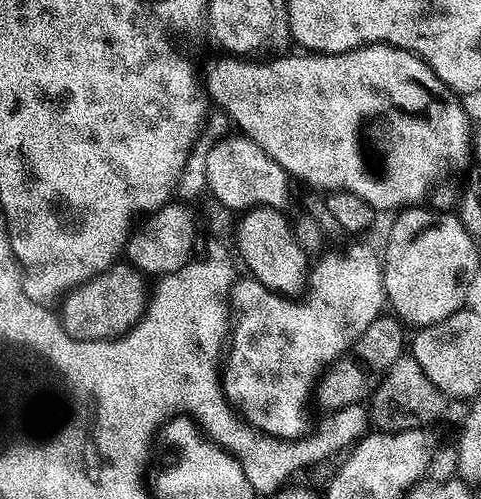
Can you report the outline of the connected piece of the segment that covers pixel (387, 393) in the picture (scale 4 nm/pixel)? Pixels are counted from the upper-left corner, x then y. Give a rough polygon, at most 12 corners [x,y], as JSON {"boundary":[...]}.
{"boundary":[[412,356],[387,368],[368,399],[378,431],[432,427],[444,394]]}

